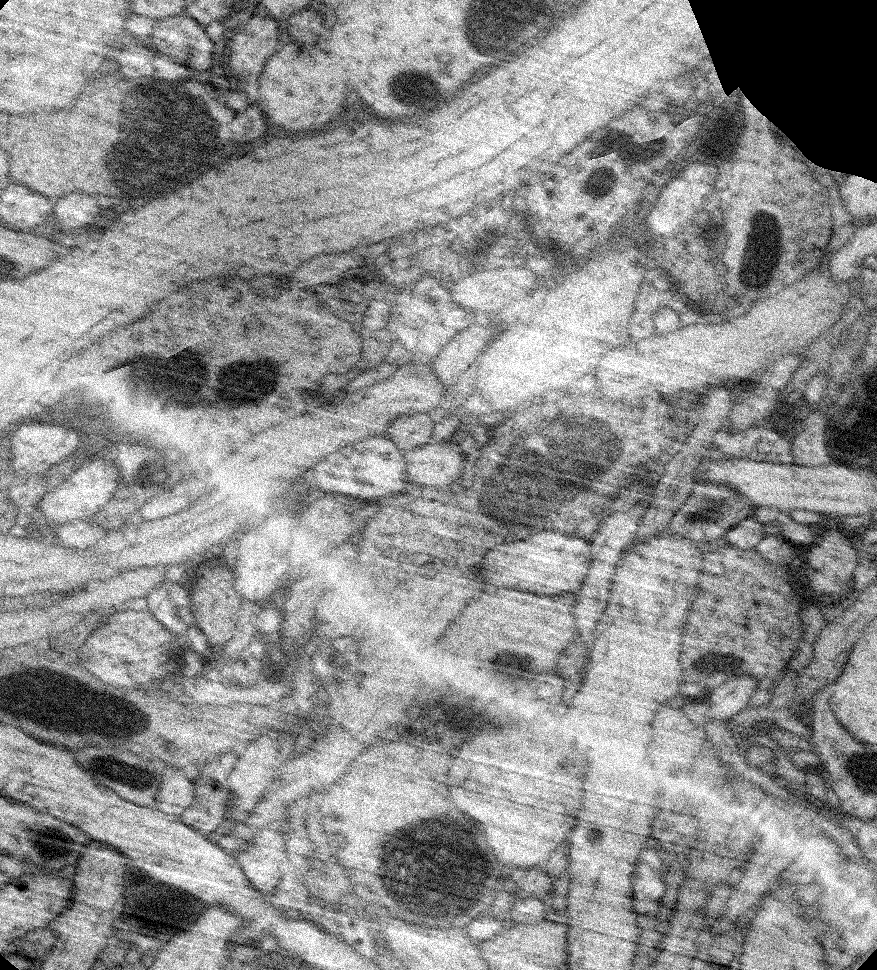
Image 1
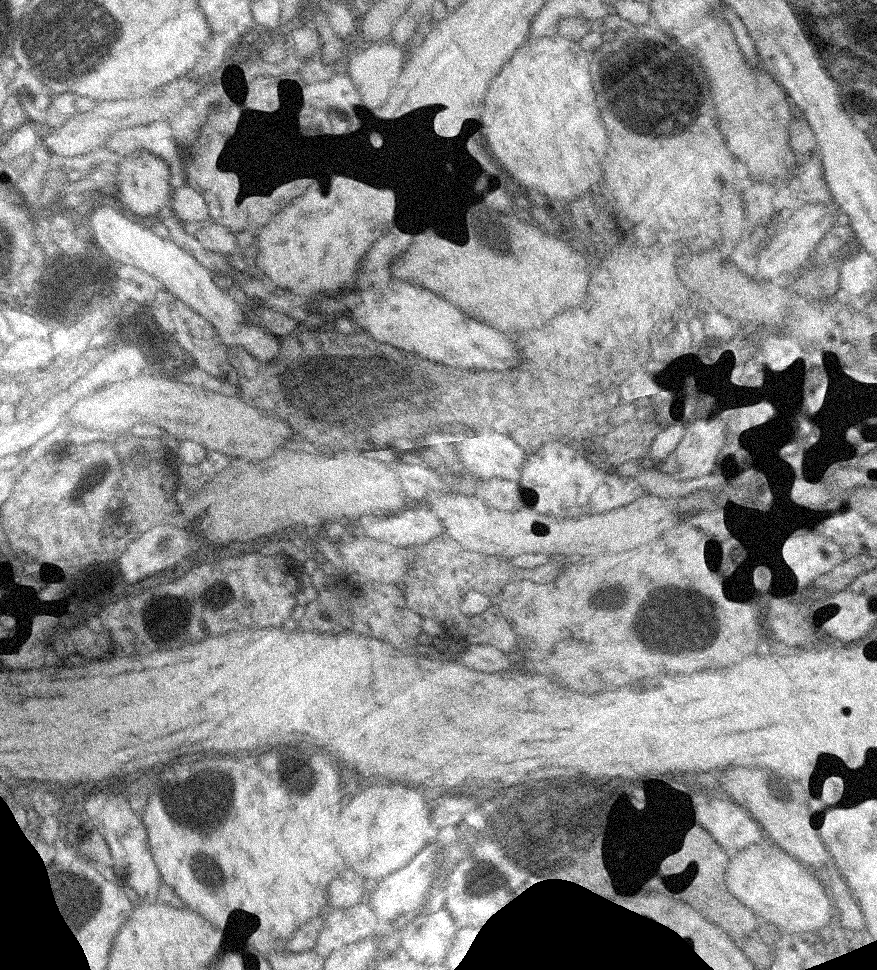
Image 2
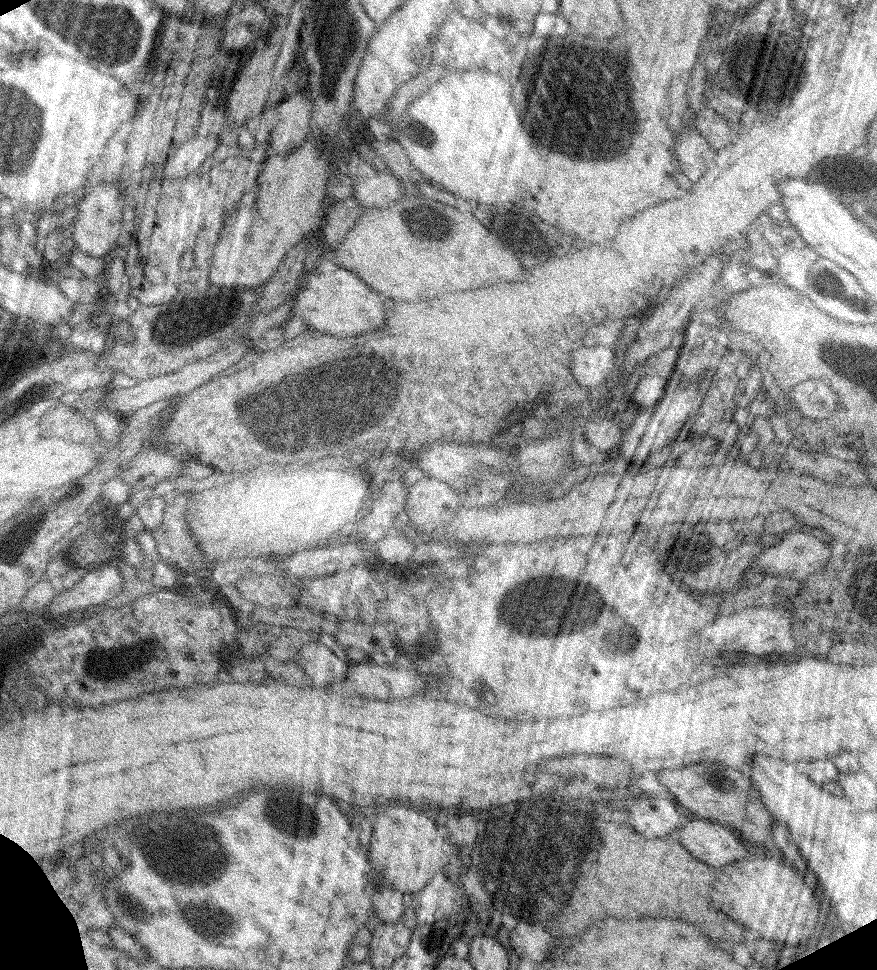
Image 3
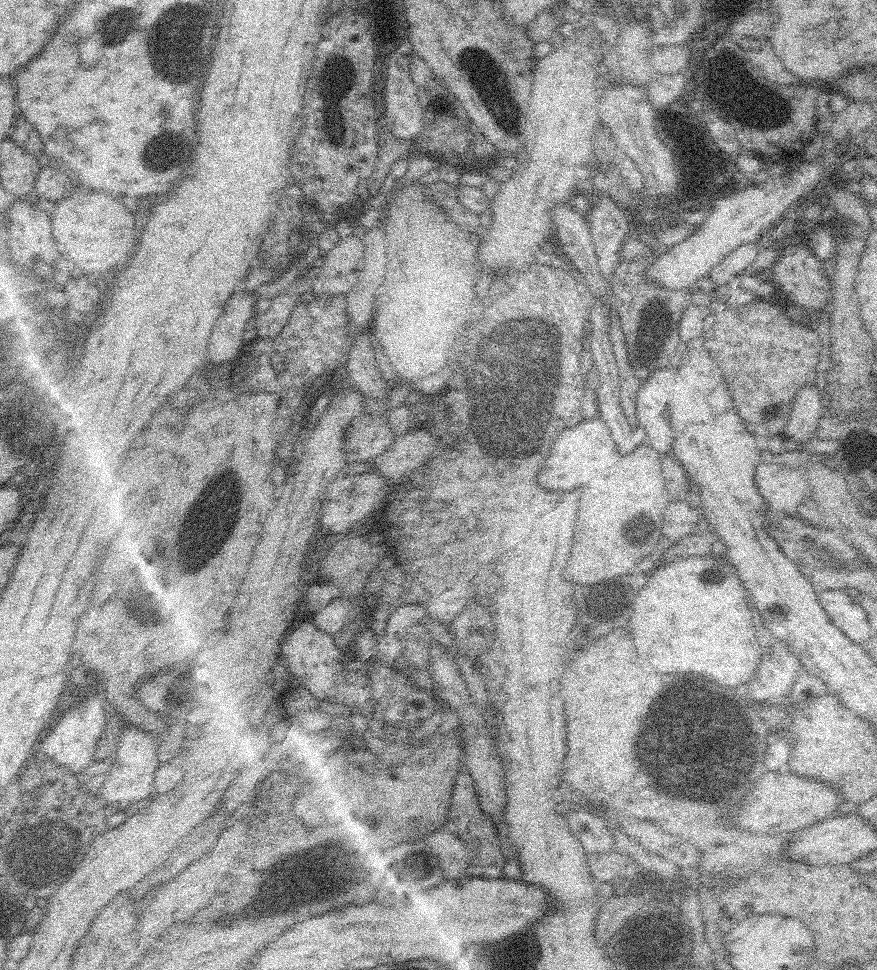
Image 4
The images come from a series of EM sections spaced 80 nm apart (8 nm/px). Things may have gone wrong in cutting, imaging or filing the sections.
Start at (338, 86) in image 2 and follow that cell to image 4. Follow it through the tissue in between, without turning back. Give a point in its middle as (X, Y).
(807, 409)

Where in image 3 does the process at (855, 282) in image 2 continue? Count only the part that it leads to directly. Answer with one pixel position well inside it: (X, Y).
(794, 262)

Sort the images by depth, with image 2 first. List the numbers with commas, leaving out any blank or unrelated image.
2, 1, 4, 3

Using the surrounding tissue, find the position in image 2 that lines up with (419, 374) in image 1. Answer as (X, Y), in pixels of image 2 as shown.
(465, 536)

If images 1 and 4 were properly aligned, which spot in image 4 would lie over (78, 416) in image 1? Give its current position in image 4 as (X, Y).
(81, 700)

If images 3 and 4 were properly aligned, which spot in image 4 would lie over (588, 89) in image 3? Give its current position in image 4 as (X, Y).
(711, 760)

